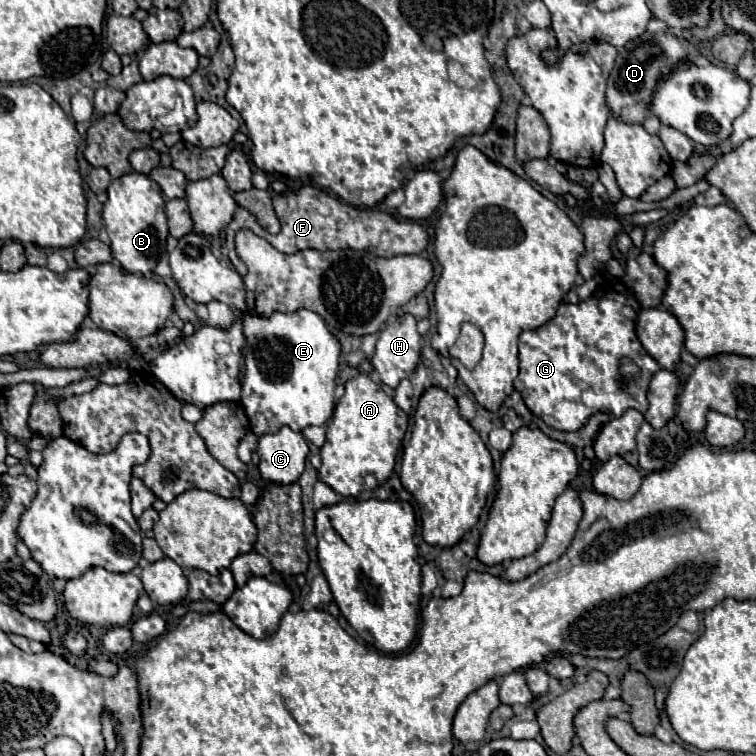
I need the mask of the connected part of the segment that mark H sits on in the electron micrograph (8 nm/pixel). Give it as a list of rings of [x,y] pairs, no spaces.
[[[402,314],[380,330],[376,352],[370,362],[380,380],[386,386],[396,388],[400,380],[412,376],[418,360],[420,334],[416,330],[416,320],[410,314]]]

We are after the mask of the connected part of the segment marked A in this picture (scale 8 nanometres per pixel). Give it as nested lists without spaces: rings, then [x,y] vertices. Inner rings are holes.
[[[358,374],[346,382],[346,392],[334,408],[334,418],[320,450],[320,480],[324,480],[324,484],[344,498],[358,498],[374,492],[392,474],[406,428],[408,416],[394,404],[390,396],[386,396],[382,386],[374,384],[368,374]]]

